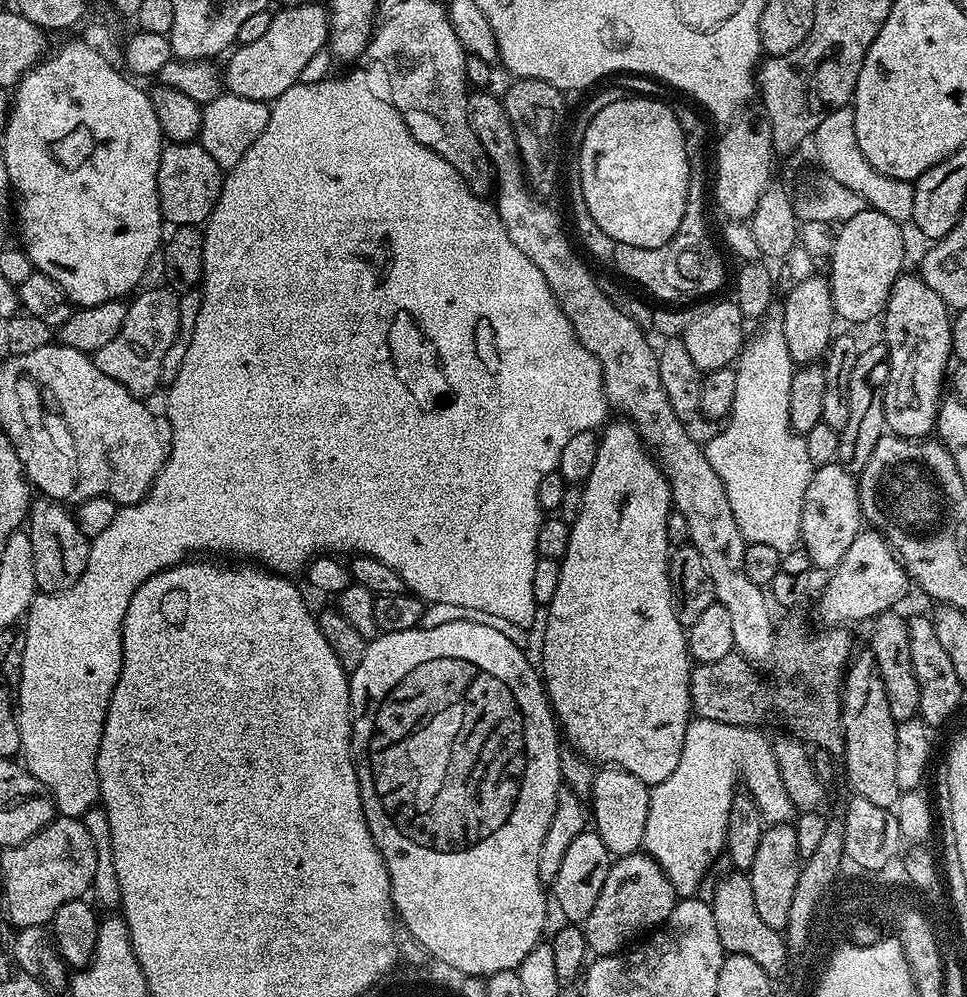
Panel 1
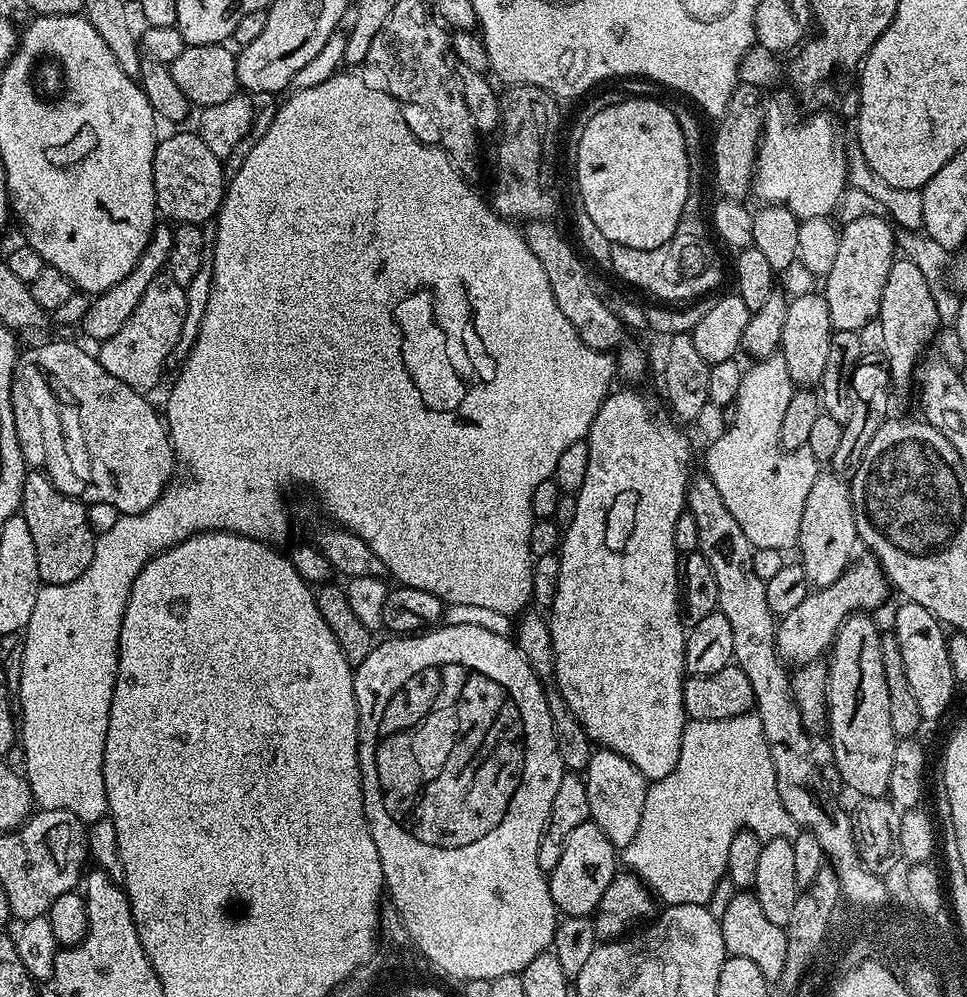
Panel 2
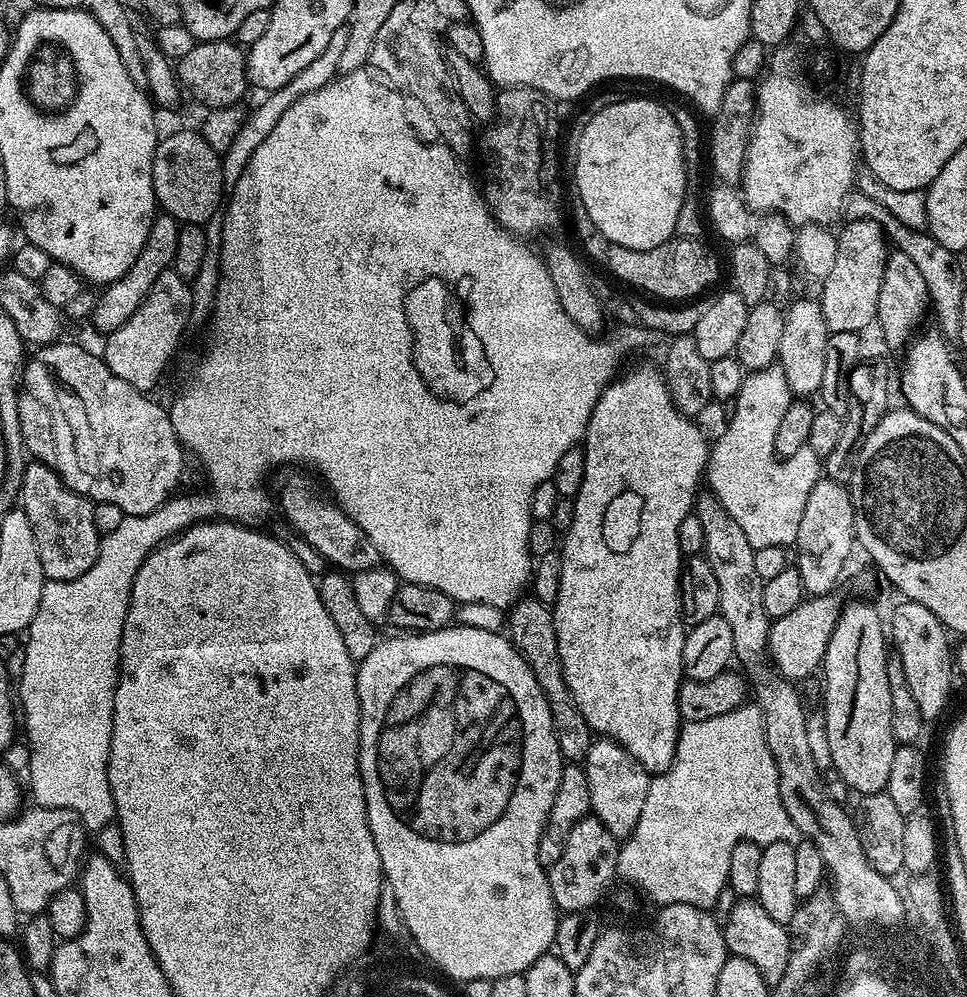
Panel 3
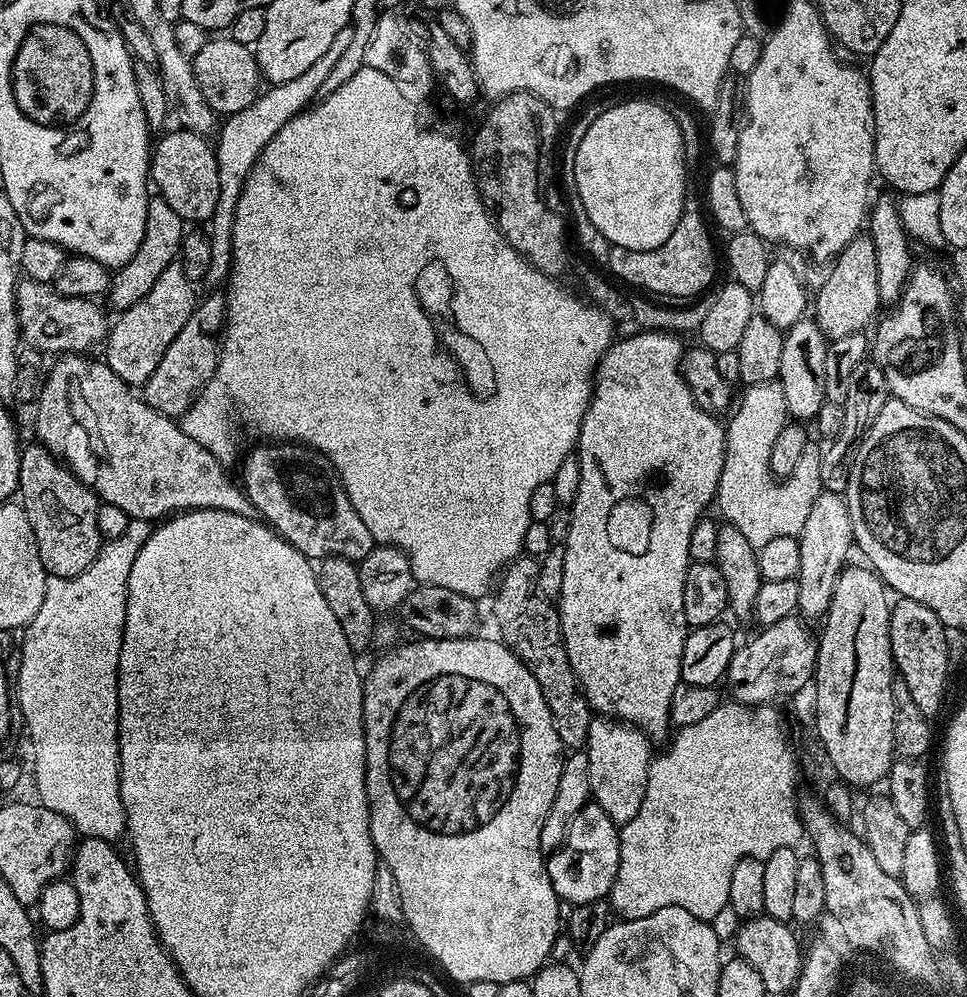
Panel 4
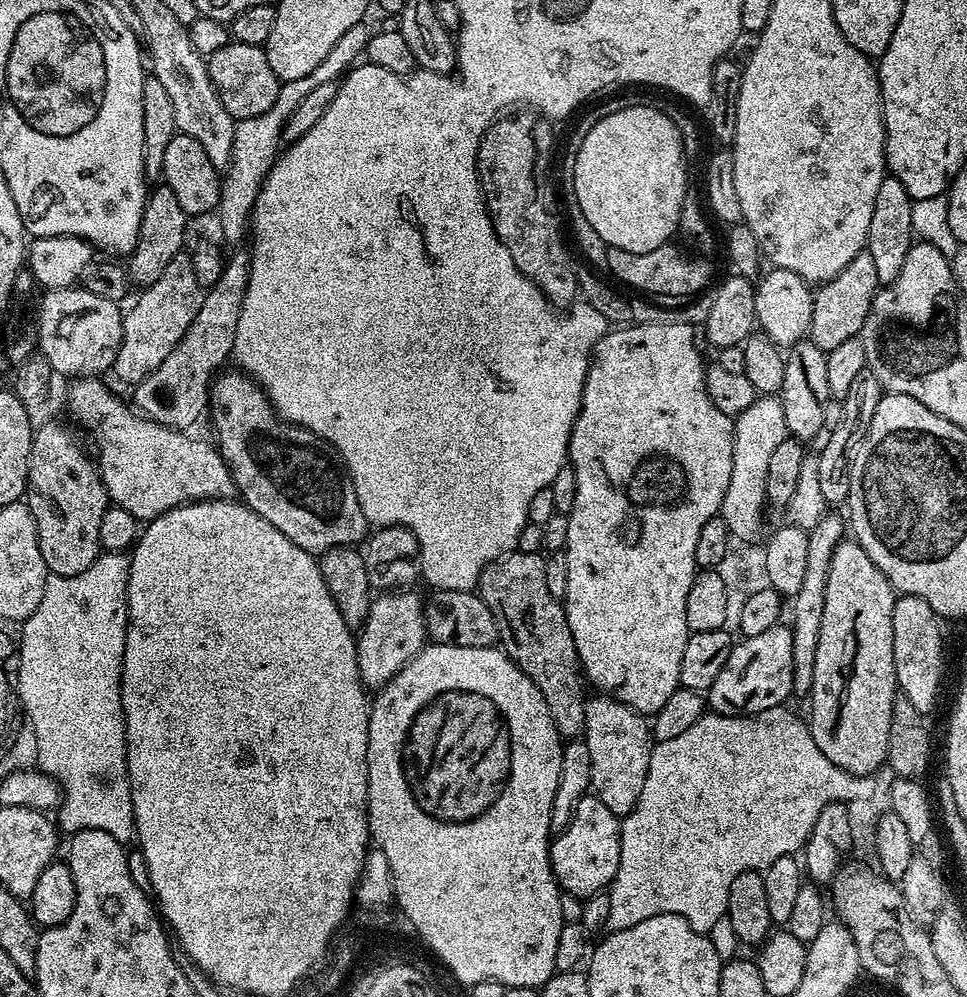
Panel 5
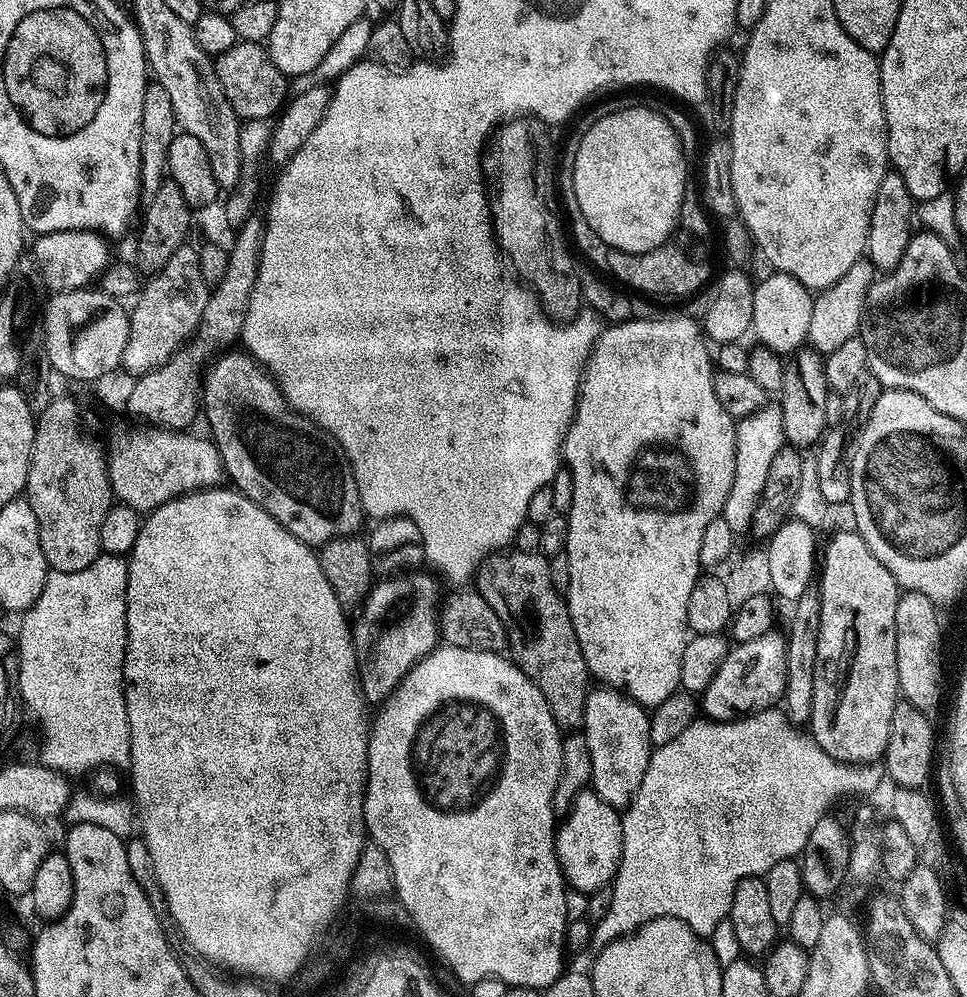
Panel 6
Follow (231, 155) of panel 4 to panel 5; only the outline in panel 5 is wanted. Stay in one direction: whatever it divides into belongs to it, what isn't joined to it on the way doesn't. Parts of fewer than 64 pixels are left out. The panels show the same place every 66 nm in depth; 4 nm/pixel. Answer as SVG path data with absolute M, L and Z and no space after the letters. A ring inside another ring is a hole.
M359 24L351 27L350 30L346 30L345 34L338 38L338 42L334 44L326 58L310 74L306 74L305 78L285 81L280 87L274 106L266 113L255 115L254 118L237 121L234 130L231 162L221 181L219 206L216 211L219 220L222 222L224 241L227 245L239 245L238 242L243 236L245 239L257 194L264 183L264 177L275 163L286 120L310 91L325 82L341 77L347 71L345 68L351 64L352 60L359 53L361 55L365 51L370 34L364 27L365 25Z

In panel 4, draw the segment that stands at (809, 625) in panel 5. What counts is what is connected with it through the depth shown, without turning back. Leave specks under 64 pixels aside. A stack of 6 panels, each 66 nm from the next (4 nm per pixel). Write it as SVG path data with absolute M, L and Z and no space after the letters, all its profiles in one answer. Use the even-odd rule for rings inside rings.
M821 491L820 496L810 508L806 518L806 526L802 526L800 535L800 575L798 582L798 612L803 619L819 621L828 615L828 607L836 589L840 573L849 563L848 551L853 551L852 523L848 501L839 492ZM848 560L848 561L847 561ZM808 619L808 620L807 620Z

